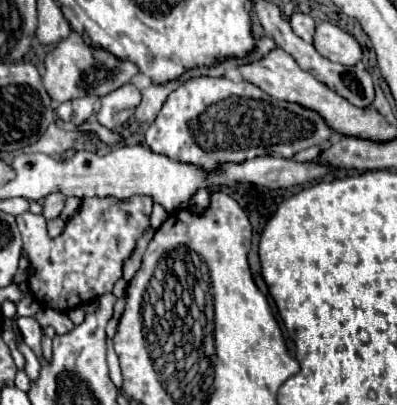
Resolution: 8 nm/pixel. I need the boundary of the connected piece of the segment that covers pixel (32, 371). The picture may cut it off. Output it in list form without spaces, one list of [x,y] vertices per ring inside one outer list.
[[[17,332],[16,333],[16,344],[19,351],[23,354],[26,360],[25,372],[31,381],[34,381],[38,378],[41,370],[41,365],[33,351],[25,344],[22,336]]]

